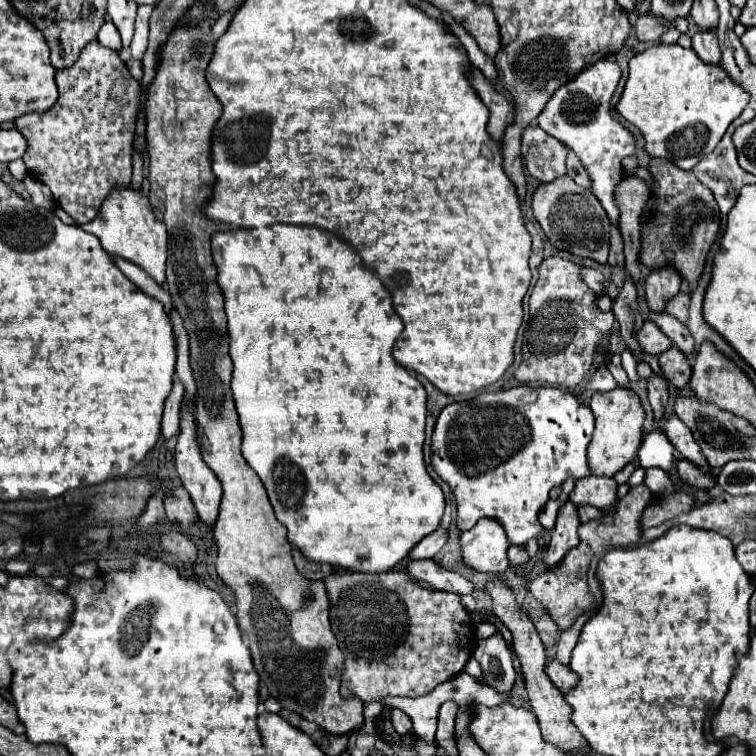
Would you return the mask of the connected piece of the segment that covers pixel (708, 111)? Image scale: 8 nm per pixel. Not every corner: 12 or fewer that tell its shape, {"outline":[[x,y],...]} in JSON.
{"outline":[[693,49],[629,61],[615,111],[693,169],[749,95]]}

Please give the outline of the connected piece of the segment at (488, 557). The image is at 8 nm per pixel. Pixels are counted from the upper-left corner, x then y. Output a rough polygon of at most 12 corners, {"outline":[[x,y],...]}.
{"outline":[[483,517],[461,533],[463,561],[499,575],[509,567],[509,539]]}

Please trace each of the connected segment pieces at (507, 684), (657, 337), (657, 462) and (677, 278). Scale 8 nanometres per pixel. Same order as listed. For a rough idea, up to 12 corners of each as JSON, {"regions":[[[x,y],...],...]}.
{"regions":[[[499,631],[479,641],[473,657],[489,687],[507,693],[517,675]],[[645,321],[637,331],[637,343],[645,353],[659,355],[673,345]],[[663,431],[643,435],[637,459],[643,469],[671,475],[675,447]],[[675,267],[653,269],[645,279],[649,309],[665,301],[681,289]]]}

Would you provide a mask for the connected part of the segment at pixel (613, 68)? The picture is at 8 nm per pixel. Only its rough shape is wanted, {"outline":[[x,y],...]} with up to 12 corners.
{"outline":[[601,59],[537,117],[571,147],[615,225],[633,135],[611,115],[619,65]]}

